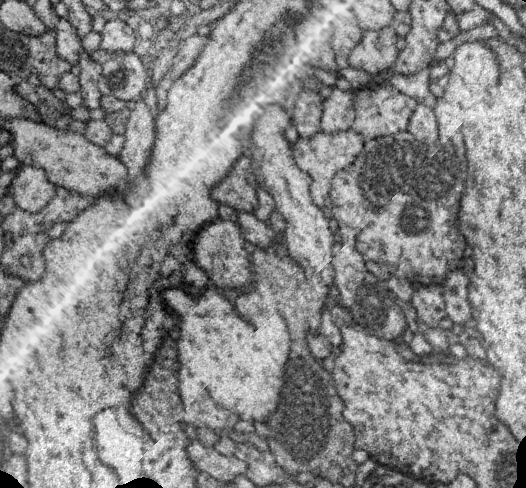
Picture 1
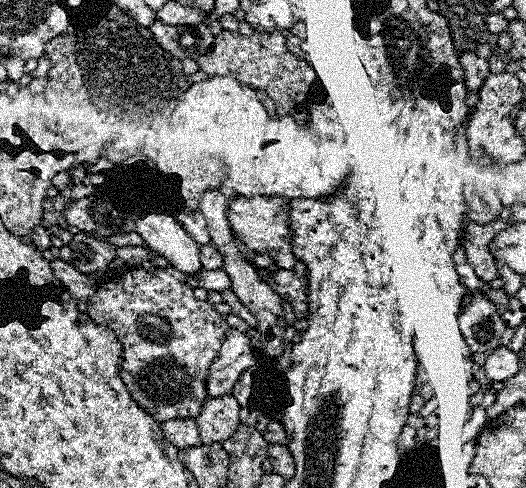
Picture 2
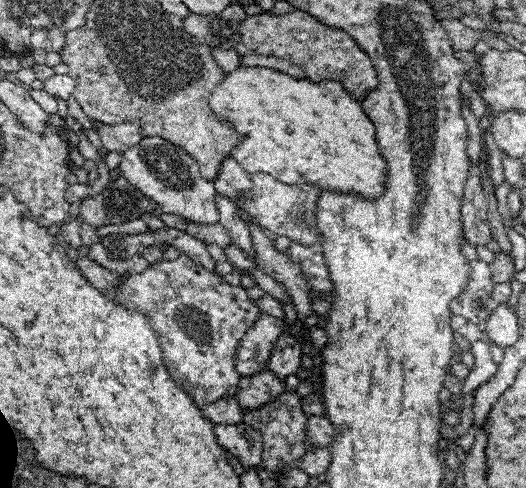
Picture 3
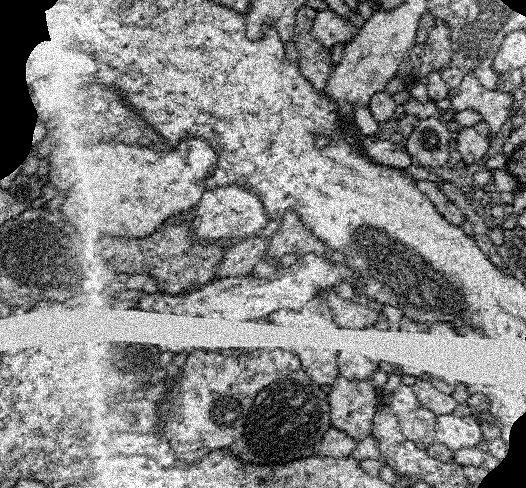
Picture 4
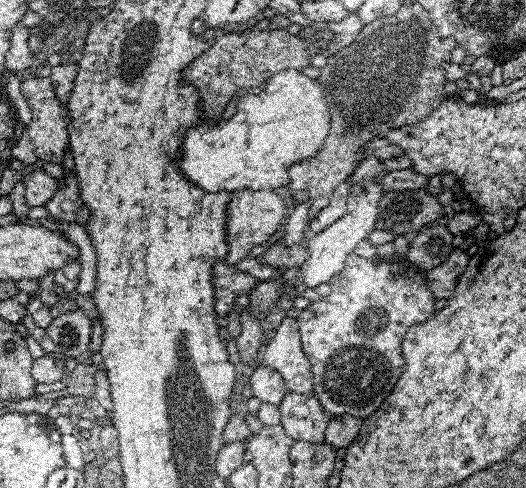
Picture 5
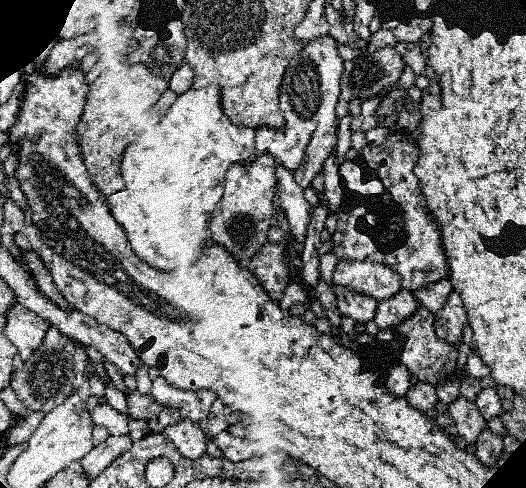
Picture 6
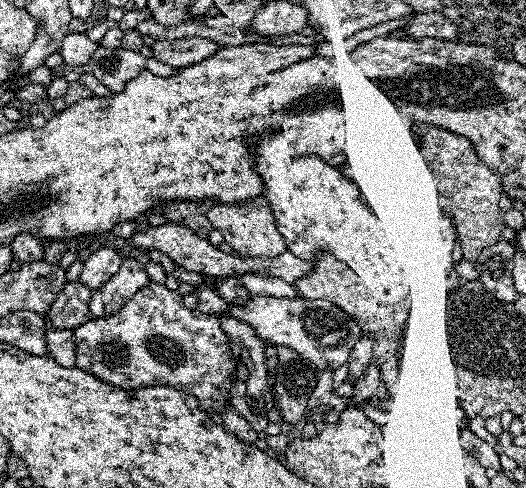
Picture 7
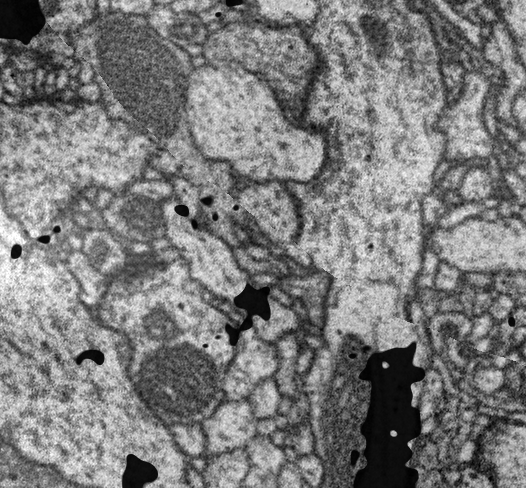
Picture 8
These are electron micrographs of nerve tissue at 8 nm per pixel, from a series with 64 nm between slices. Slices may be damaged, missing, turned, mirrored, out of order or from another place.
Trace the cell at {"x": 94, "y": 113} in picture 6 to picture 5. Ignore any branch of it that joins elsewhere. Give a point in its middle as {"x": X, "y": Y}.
{"x": 237, "y": 61}

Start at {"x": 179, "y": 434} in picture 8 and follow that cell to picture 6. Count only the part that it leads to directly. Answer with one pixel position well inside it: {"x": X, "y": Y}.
{"x": 433, "y": 297}

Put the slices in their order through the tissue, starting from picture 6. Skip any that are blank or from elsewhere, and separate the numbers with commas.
6, 3, 7, 2, 5, 8, 4, 1

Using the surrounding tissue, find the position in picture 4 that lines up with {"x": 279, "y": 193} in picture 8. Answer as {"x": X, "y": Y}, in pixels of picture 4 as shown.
{"x": 213, "y": 199}

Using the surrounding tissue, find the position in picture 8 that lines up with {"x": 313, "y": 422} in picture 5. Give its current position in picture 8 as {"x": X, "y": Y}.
{"x": 221, "y": 429}

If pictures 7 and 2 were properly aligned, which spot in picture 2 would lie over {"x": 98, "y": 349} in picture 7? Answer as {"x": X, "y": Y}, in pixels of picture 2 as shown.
{"x": 174, "y": 395}

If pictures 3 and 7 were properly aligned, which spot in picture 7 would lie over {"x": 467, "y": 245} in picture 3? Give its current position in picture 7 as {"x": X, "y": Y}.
{"x": 160, "y": 64}

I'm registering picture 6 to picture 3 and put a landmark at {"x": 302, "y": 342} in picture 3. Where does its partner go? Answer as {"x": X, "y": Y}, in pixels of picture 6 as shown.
{"x": 336, "y": 312}

